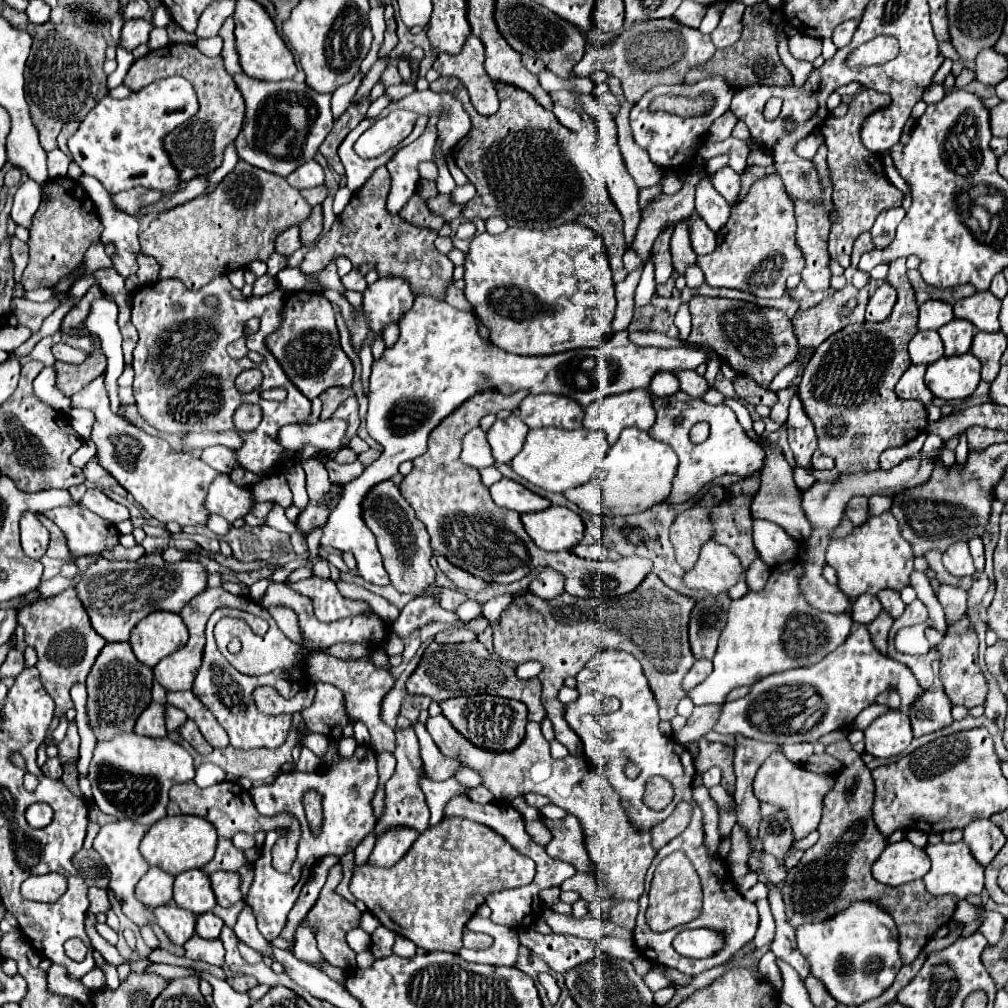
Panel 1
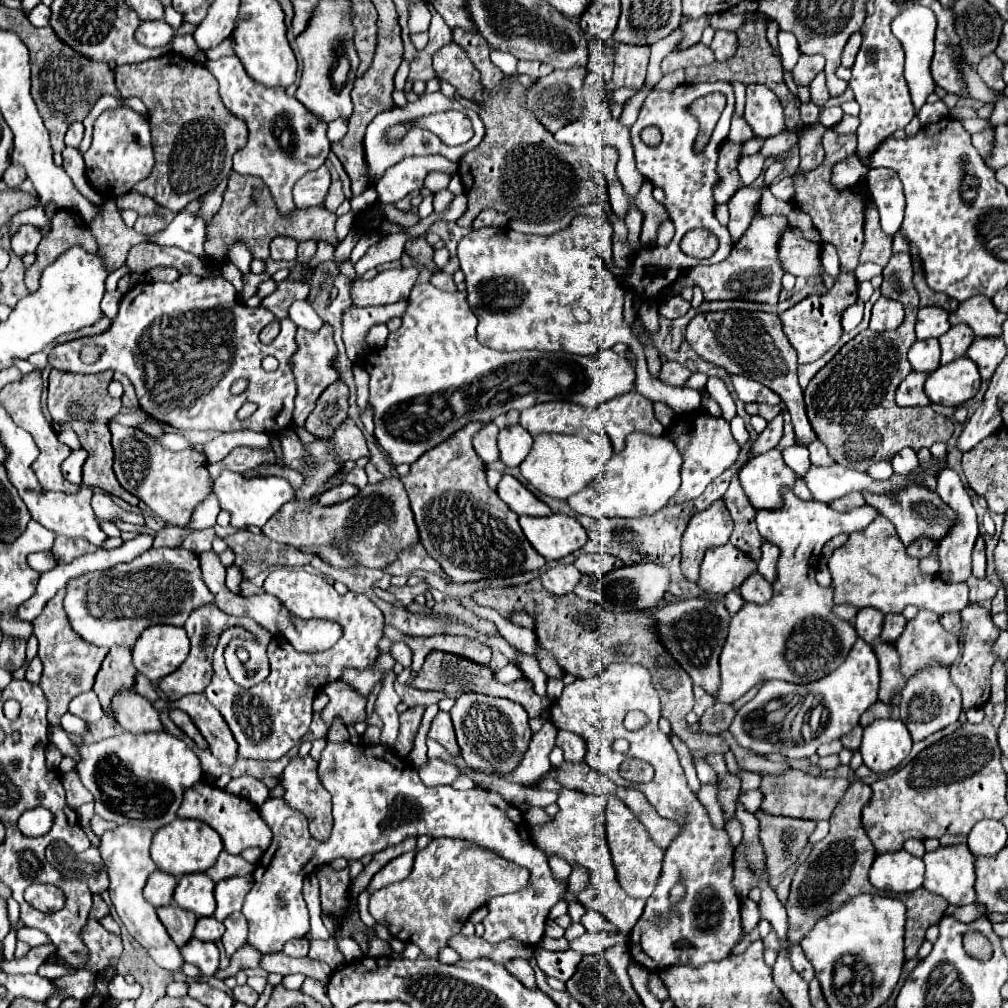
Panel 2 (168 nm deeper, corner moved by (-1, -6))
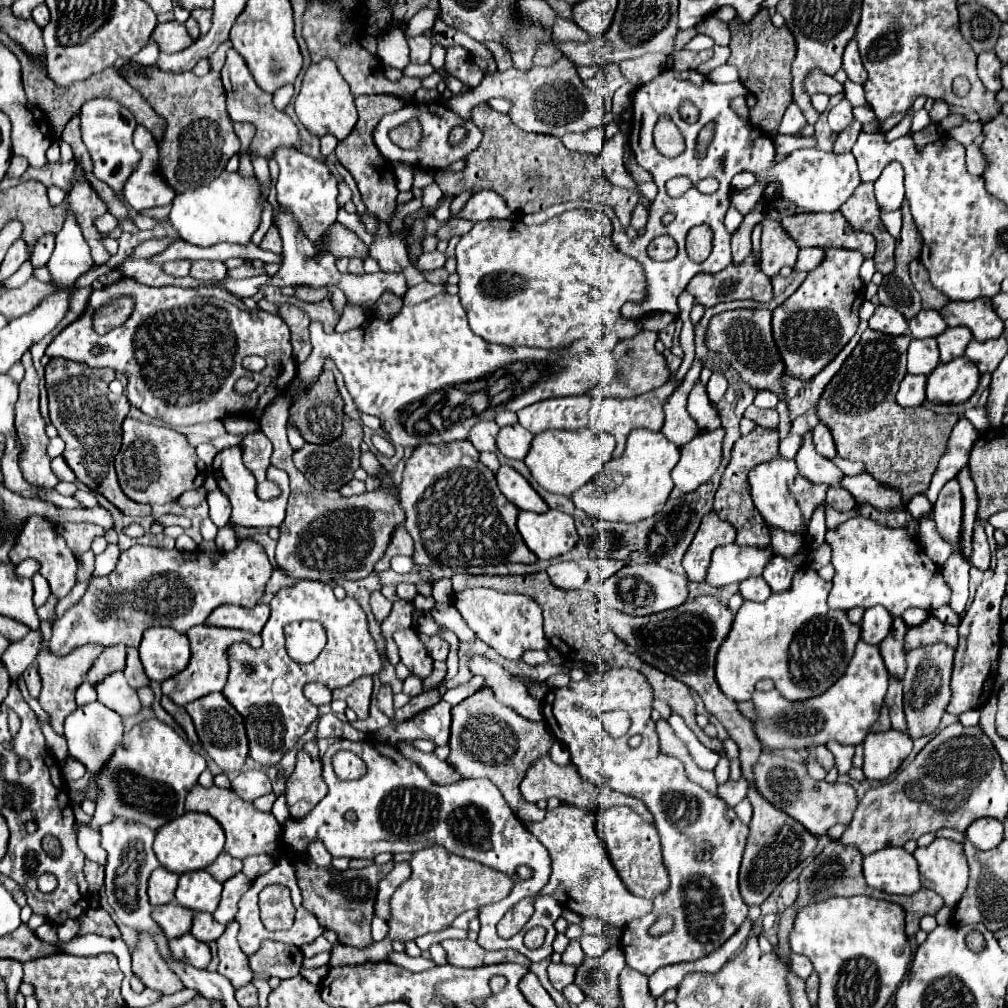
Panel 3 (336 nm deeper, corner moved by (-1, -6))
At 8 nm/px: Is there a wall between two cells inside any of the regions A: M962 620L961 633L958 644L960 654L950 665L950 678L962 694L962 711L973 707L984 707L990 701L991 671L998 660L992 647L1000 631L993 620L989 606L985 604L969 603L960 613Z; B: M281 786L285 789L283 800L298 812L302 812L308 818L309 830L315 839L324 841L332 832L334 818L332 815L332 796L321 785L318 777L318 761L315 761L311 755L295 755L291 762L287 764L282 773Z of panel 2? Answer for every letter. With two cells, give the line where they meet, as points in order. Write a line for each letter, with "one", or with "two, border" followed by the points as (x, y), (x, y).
A: one
B: one

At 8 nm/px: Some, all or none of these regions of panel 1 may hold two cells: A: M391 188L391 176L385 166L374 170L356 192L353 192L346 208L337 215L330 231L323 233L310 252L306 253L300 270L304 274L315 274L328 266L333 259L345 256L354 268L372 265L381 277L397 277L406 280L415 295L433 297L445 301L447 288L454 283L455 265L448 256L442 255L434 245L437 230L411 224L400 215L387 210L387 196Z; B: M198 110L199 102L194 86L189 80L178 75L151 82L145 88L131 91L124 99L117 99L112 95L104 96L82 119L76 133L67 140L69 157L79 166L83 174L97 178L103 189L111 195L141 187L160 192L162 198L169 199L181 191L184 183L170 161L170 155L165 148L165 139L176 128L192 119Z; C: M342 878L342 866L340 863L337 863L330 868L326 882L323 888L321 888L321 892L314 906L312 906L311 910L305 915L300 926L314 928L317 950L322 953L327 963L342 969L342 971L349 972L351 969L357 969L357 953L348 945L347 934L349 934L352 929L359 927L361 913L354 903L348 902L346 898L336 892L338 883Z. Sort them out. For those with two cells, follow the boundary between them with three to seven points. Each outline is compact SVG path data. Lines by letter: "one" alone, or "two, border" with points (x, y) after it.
A: one
B: one
C: one

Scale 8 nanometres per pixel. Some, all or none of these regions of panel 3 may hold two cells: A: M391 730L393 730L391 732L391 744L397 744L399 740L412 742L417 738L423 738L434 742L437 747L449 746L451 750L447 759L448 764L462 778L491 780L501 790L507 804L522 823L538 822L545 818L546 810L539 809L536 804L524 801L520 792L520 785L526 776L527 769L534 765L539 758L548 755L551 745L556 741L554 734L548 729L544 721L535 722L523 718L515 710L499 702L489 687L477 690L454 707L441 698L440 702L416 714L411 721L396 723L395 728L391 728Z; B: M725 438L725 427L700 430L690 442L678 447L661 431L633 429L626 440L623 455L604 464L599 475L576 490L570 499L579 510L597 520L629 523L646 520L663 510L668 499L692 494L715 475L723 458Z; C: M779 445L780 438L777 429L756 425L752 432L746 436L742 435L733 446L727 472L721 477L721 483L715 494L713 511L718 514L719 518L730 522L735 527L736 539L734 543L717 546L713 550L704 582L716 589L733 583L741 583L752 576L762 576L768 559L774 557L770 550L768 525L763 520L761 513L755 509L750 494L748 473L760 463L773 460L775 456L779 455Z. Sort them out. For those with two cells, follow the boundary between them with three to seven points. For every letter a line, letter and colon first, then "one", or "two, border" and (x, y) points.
A: two, border (452, 707), (450, 726), (448, 745)
B: two, border (680, 447), (680, 457), (670, 472), (673, 482), (669, 495), (670, 498)
C: two, border (733, 543), (753, 545), (759, 548), (769, 547)

